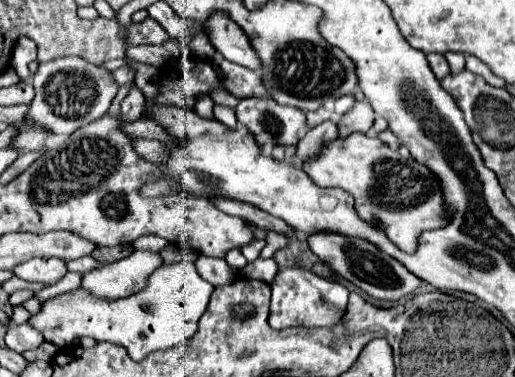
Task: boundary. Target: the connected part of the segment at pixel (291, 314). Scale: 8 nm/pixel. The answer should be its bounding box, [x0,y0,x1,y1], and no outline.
[269,267,349,329]

